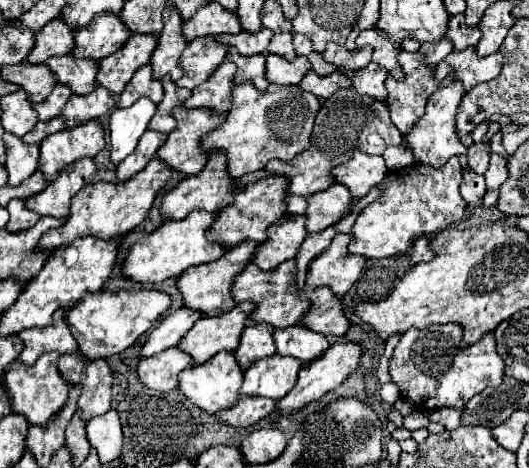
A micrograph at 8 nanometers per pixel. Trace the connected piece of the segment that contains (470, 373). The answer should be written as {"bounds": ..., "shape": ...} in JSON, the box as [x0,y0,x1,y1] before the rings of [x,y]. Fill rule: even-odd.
{"bounds":[388,323,504,409],"shape":[[[456,323],[430,325],[426,329],[406,331],[388,363],[390,381],[398,385],[400,395],[420,409],[458,407],[464,405],[486,387],[498,387],[504,377],[504,361],[496,353],[494,333],[484,335],[478,343],[462,349],[462,327]]]}

